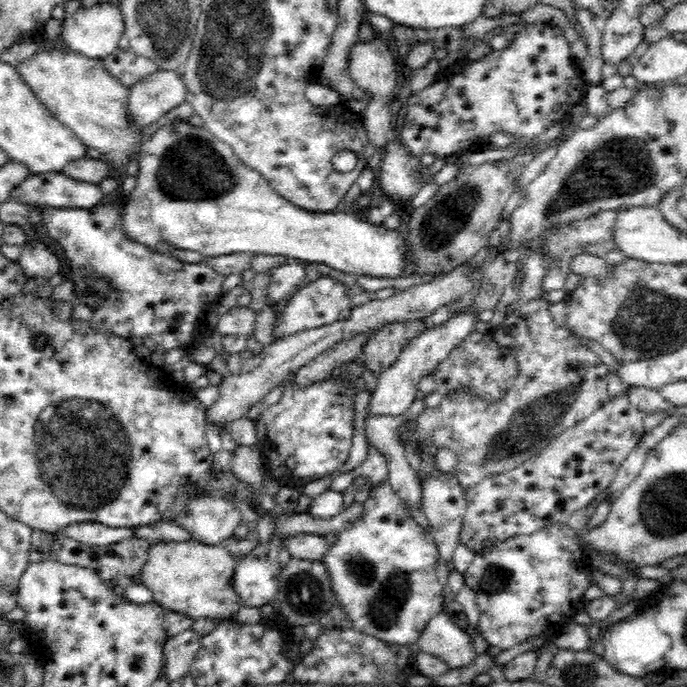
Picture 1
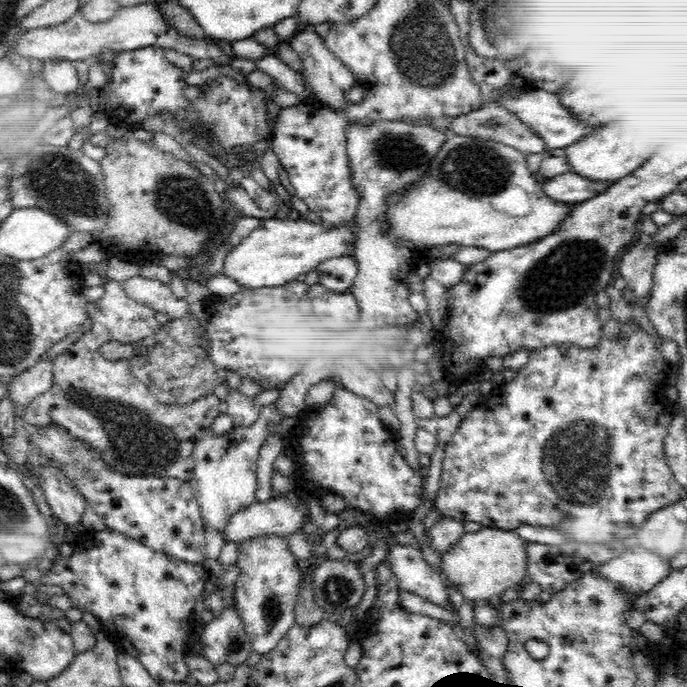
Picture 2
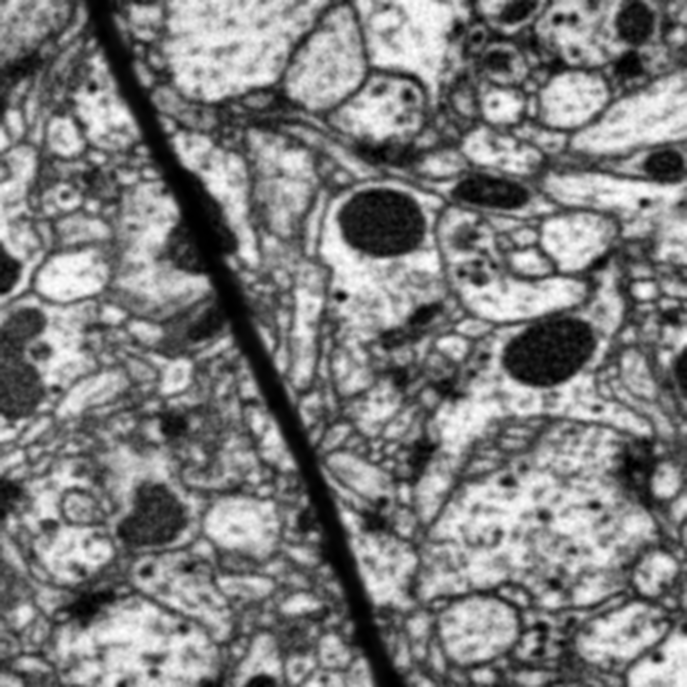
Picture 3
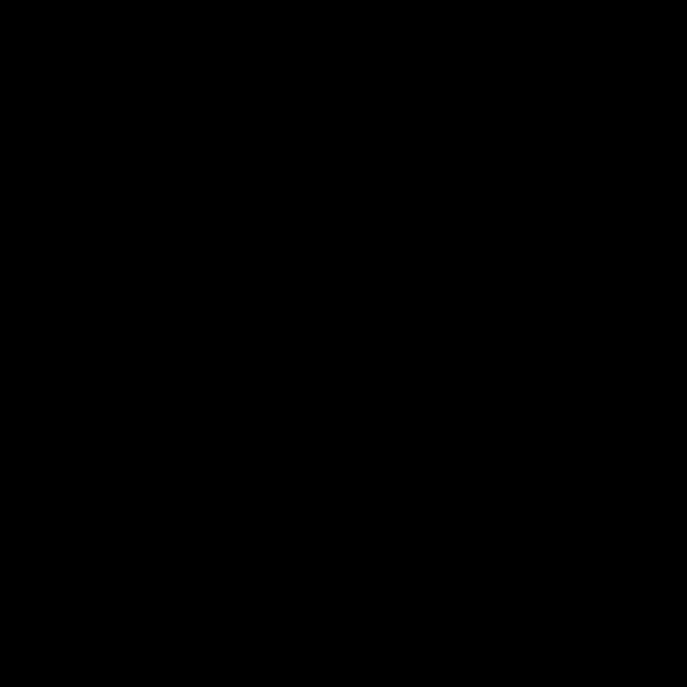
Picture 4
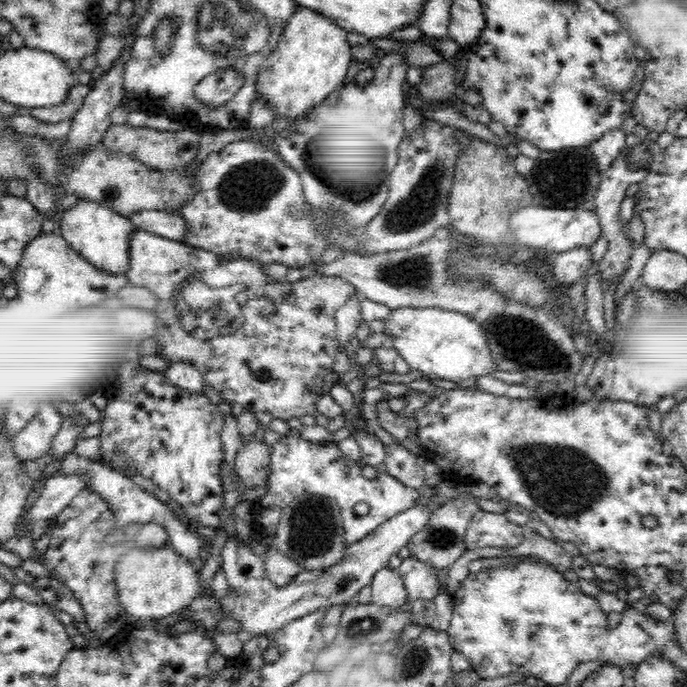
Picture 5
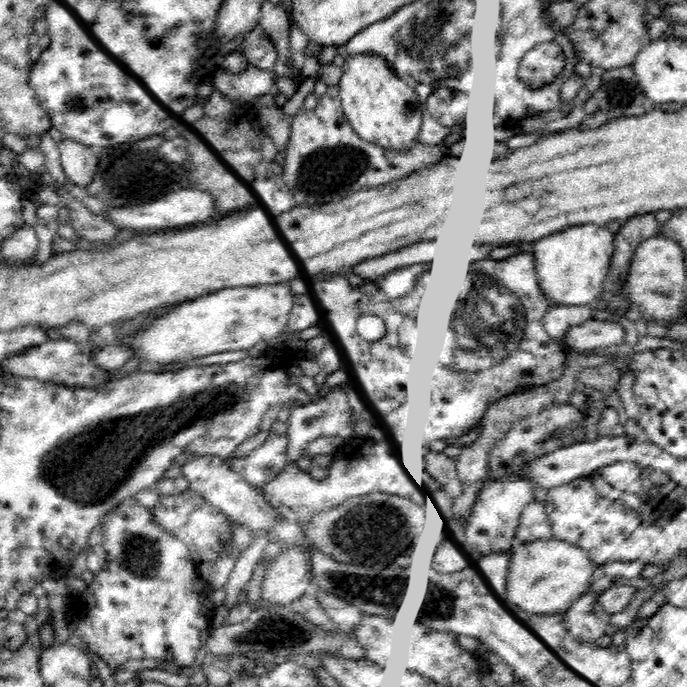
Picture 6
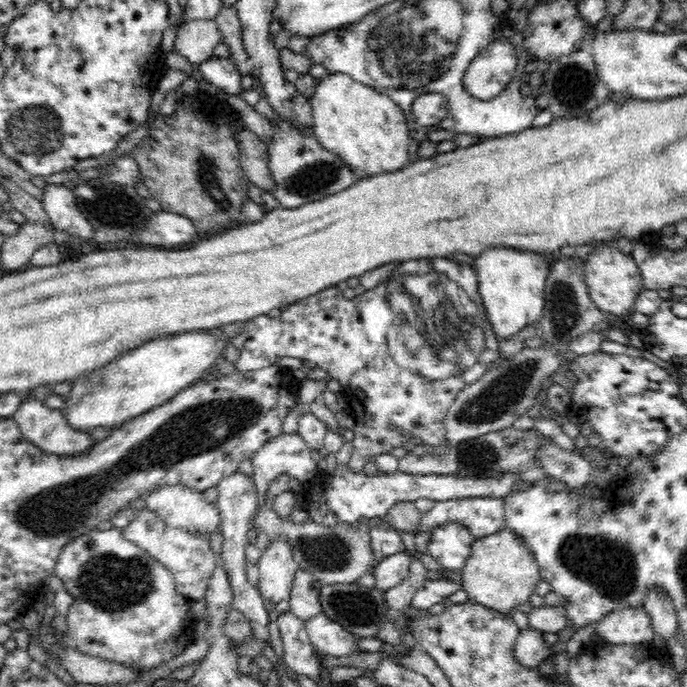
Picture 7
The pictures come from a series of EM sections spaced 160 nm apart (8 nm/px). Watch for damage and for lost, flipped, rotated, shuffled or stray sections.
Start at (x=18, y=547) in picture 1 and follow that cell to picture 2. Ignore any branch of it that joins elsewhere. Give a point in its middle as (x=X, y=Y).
(x=663, y=533)

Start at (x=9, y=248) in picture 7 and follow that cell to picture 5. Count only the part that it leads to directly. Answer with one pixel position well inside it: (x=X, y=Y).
(x=664, y=271)

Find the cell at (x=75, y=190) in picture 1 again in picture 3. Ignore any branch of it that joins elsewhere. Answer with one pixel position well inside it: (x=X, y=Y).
(x=530, y=264)

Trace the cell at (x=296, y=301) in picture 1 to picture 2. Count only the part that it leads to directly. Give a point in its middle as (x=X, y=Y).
(x=338, y=311)

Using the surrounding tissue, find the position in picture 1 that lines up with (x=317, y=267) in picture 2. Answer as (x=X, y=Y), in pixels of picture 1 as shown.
(x=337, y=268)

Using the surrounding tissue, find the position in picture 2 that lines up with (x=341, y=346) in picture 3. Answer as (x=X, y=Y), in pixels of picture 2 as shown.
(x=360, y=271)

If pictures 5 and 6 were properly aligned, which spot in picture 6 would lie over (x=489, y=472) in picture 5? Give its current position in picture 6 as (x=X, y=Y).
(x=177, y=451)

